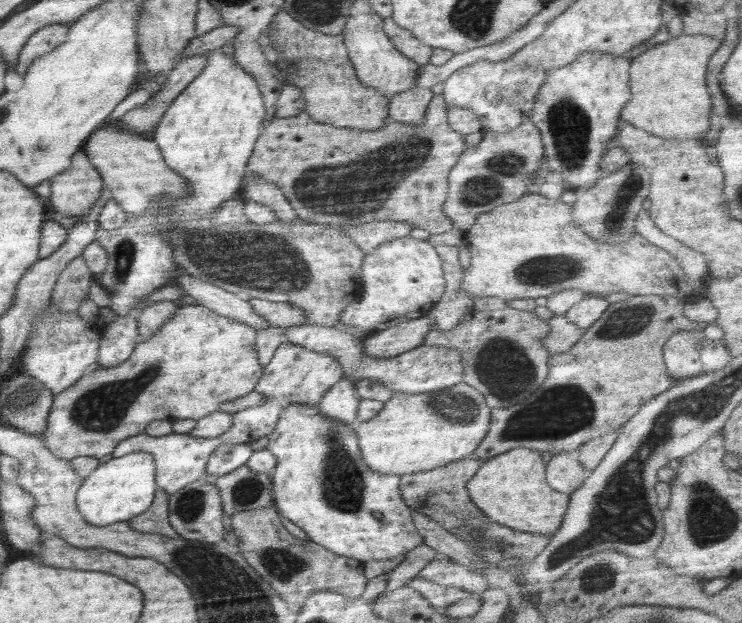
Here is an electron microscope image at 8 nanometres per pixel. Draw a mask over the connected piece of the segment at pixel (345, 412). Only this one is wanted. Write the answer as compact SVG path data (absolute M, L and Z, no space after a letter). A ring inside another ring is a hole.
M343 376L324 394L319 408L323 416L354 424L358 410L359 398L356 396L356 382Z

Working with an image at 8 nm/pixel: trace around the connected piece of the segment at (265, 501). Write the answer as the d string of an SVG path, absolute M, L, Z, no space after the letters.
M244 464L224 476L219 476L215 485L220 492L221 506L226 516L273 506L270 475L252 472Z

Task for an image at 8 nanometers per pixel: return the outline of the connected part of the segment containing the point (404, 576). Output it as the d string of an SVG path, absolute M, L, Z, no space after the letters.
M420 543L420 546L412 549L406 554L406 558L392 569L386 589L380 594L388 593L388 591L408 585L411 580L418 576L418 573L426 564L430 563L436 557L435 550L426 543Z

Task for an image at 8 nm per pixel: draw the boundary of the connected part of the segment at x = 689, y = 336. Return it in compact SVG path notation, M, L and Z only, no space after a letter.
M680 330L665 342L662 356L668 373L675 381L703 374L698 347L704 339L706 337L701 330Z

